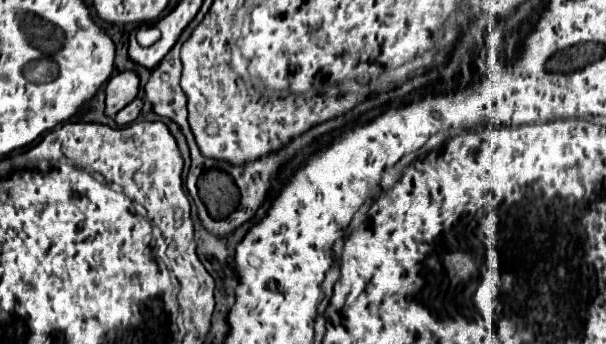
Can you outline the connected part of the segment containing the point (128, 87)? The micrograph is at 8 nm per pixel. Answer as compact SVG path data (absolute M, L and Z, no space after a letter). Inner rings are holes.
M131 70L131 76L125 72L119 72L117 76L111 76L105 86L105 112L109 116L115 116L125 104L129 104L139 90L139 76L135 70Z

